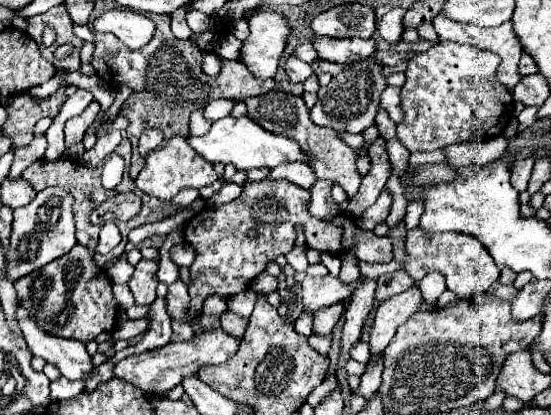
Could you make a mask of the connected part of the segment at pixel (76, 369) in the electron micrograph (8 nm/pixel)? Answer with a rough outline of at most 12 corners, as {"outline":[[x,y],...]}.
{"outline":[[23,307],[17,321],[31,353],[71,381],[95,365],[85,343],[45,335]]}

